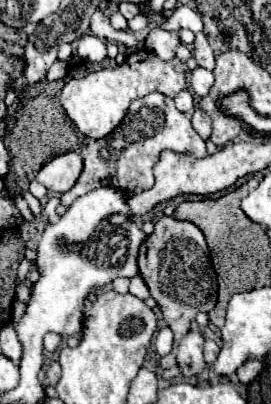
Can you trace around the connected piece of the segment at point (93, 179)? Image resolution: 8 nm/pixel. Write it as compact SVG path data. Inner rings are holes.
M152 93L146 95L142 99L136 99L130 105L128 115L124 117L124 127L120 125L120 129L116 129L114 133L118 133L118 149L116 149L116 163L108 163L104 157L92 157L92 155L84 155L84 171L78 179L78 183L68 191L60 195L60 203L64 207L70 207L74 203L76 197L90 193L92 189L98 187L112 187L112 189L120 189L124 191L128 197L138 195L146 189L152 187L154 183L154 175L152 175L152 167L156 163L156 159L160 157L160 153L164 149L172 149L172 151L180 151L180 153L190 153L194 157L206 157L206 143L200 139L200 135L194 131L190 119L180 113L174 107L174 101L162 93ZM130 179L130 181L128 181ZM134 179L134 181L132 181ZM126 185L136 185L134 189L124 189Z

